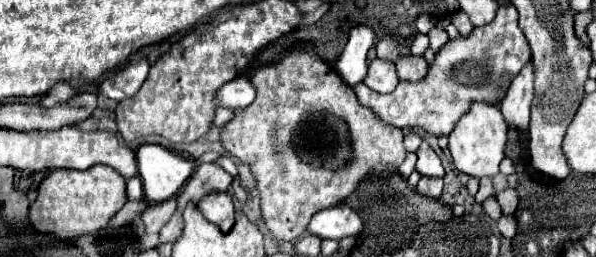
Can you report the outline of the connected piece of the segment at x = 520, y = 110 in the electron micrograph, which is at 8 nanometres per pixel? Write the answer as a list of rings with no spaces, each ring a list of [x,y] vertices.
[[[533,60],[513,78],[507,96],[501,100],[501,112],[509,126],[525,130],[529,124],[529,108],[535,96],[535,66]]]

